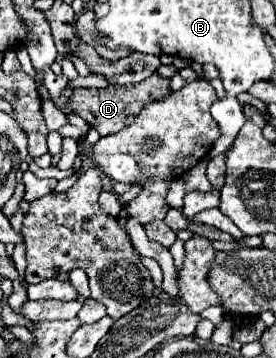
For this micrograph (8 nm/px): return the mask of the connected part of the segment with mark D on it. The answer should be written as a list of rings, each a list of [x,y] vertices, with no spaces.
[[[154,73],[148,79],[144,79],[140,83],[130,83],[130,85],[108,85],[104,89],[76,87],[76,89],[72,89],[72,97],[68,103],[70,103],[72,111],[78,117],[82,117],[90,127],[98,129],[100,135],[112,135],[116,131],[132,125],[132,121],[138,117],[138,113],[140,113],[140,109],[144,109],[144,105],[148,105],[152,101],[160,101],[160,99],[168,97],[170,93],[172,93],[170,79]]]

